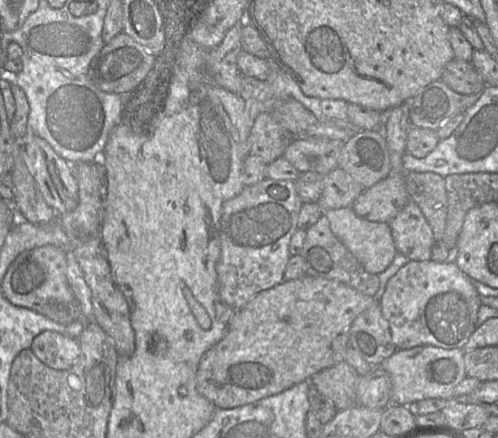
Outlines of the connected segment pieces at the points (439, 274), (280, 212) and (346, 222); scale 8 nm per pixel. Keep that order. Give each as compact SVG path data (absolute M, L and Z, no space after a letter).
M453 260L408 261L387 281L379 301L398 350L431 345L443 349L463 348L476 330L480 295L473 281Z
M264 178L246 186L238 195L225 201L218 226L220 258L216 265L218 292L230 307L243 307L258 292L283 281L290 258L289 243L297 230L302 199L294 180Z
M350 206L326 210L324 214L328 218L332 233L352 253L365 271L379 275L390 265L397 251L388 223L361 218Z

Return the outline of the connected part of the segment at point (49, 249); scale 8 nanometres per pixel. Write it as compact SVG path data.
M53 245L20 254L3 278L2 292L12 305L33 310L61 325L72 323L82 317L80 303L67 280L66 252Z

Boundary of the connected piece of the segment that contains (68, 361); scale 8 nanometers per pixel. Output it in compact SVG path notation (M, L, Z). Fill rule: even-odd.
M44 331L37 335L31 350L45 365L55 370L70 369L81 353L78 338L54 331Z

